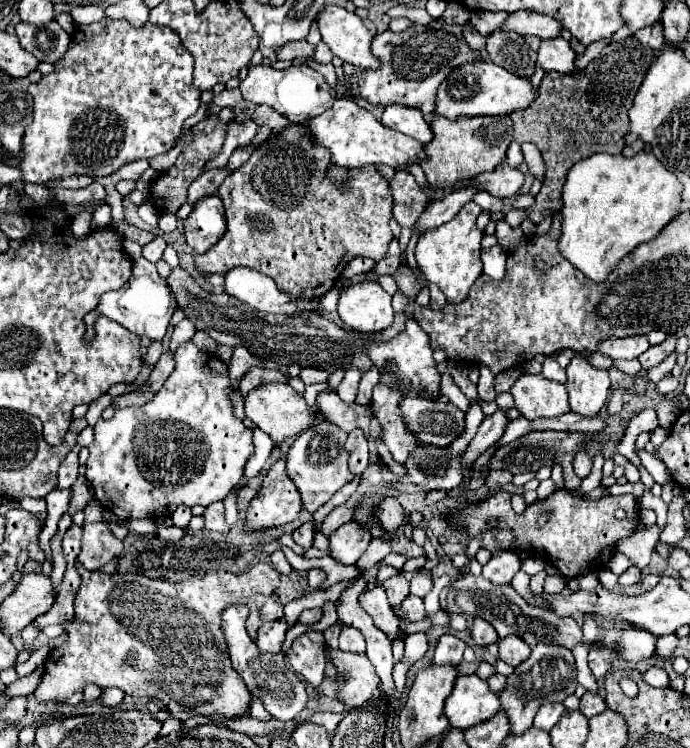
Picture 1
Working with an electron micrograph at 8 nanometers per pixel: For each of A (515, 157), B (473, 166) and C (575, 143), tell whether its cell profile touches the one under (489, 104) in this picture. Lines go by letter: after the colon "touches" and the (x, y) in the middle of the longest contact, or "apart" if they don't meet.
A: apart
B: touches (470, 117)
C: touches (527, 107)

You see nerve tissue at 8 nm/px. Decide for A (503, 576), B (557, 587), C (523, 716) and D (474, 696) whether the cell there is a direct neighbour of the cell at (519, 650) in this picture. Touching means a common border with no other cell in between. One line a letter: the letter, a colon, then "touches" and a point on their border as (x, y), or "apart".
A: apart
B: apart
C: touches (525, 659)
D: apart

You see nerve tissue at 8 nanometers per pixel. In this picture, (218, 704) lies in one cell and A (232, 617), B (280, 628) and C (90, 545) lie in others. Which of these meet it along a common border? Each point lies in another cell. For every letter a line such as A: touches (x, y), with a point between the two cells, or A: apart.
A: touches (228, 646)
B: touches (263, 623)
C: touches (85, 567)

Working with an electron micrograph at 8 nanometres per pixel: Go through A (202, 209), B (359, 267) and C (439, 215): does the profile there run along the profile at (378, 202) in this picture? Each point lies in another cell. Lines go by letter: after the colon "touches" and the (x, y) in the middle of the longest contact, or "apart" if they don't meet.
A: touches (224, 232)
B: touches (357, 257)
C: apart

